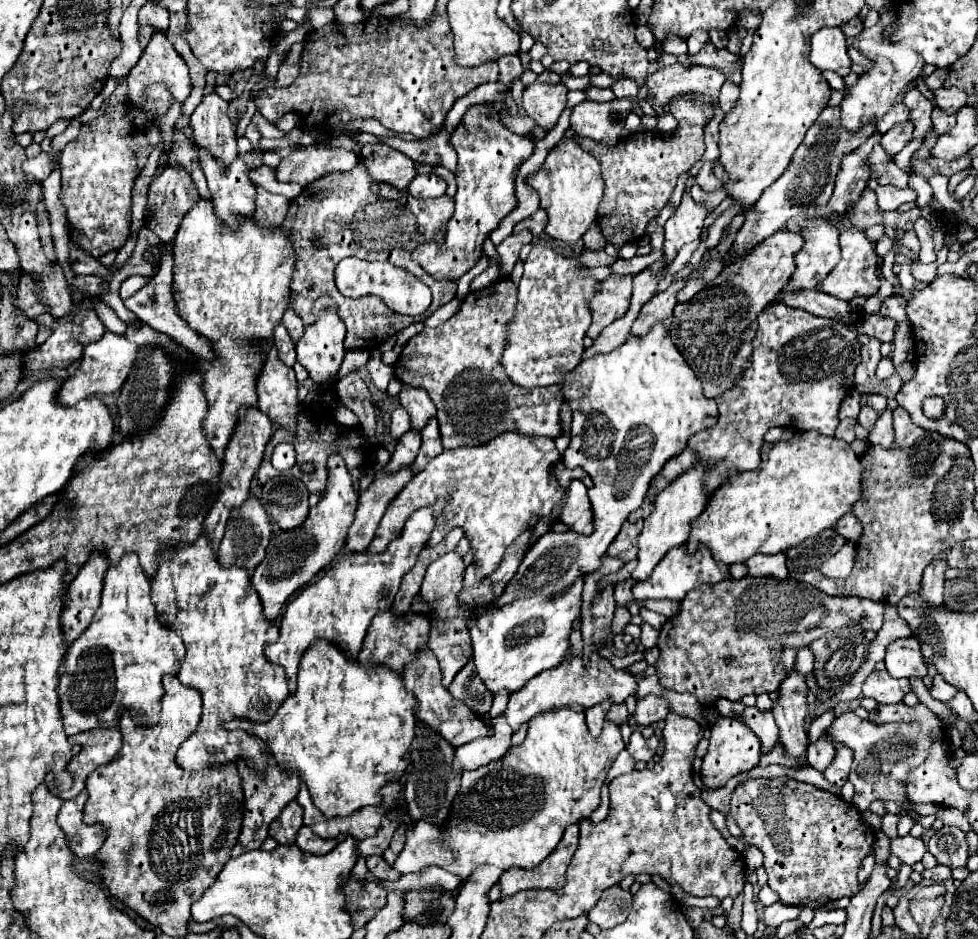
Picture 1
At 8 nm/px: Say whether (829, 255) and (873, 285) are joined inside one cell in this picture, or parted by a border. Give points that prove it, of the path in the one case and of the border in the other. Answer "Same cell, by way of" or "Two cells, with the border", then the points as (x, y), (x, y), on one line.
Two cells, with the border (816, 289), (817, 285), (824, 281), (829, 276), (829, 273), (839, 264), (841, 256), (839, 245), (840, 231)

